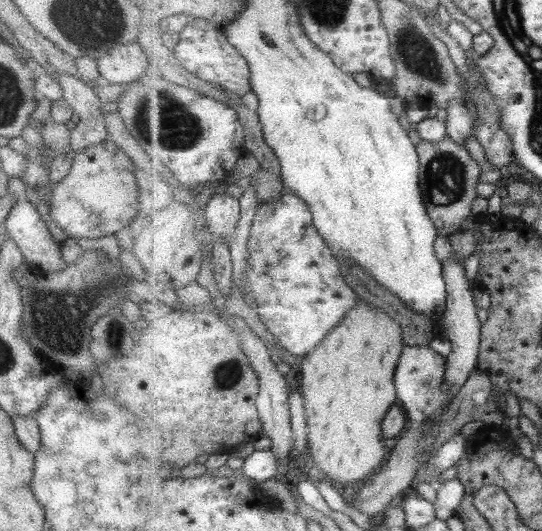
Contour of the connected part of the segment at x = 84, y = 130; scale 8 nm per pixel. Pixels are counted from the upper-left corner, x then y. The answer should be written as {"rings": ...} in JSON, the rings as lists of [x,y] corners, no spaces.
{"rings":[[[53,75],[63,90],[63,99],[79,115],[80,123],[71,132],[69,154],[80,151],[108,139],[106,123],[102,113],[104,104],[93,87],[72,75]]]}

